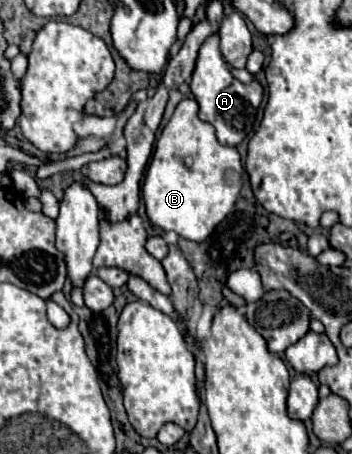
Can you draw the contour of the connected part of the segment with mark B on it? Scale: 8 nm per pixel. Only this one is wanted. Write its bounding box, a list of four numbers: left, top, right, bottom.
[143,99,243,243]

